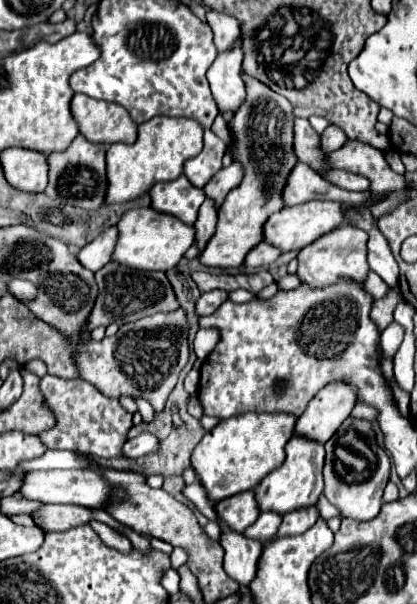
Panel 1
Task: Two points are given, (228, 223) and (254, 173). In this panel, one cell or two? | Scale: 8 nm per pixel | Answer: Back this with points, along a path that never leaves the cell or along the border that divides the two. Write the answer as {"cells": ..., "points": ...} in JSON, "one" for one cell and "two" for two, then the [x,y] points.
{"cells":"one","points":[[230,228]]}

